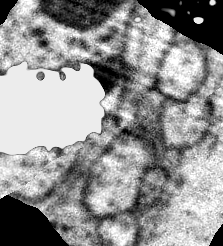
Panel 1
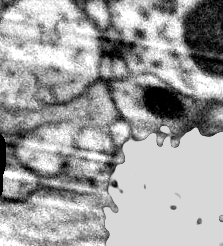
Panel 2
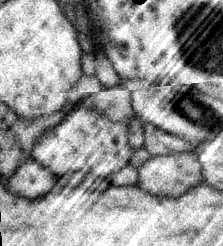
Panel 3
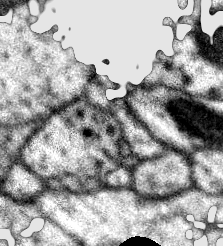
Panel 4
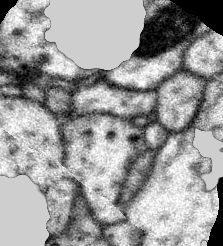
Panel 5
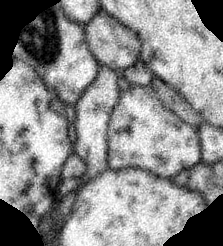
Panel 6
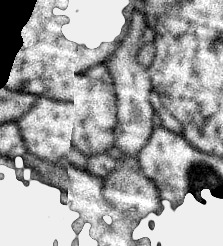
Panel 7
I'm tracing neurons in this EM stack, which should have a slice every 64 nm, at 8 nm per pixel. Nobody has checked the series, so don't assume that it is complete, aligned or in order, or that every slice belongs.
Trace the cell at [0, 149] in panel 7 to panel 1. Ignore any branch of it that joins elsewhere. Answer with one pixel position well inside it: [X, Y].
[119, 235]

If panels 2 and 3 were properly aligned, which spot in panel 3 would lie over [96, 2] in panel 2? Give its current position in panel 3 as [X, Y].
[82, 3]

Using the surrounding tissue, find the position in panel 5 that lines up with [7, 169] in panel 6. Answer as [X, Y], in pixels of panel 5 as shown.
[31, 28]

